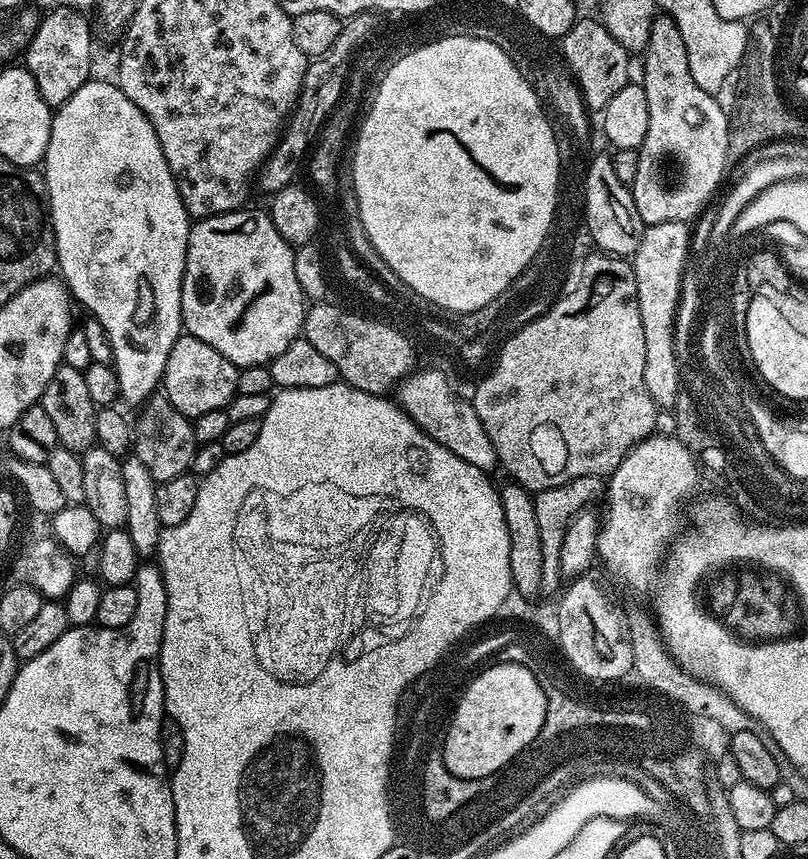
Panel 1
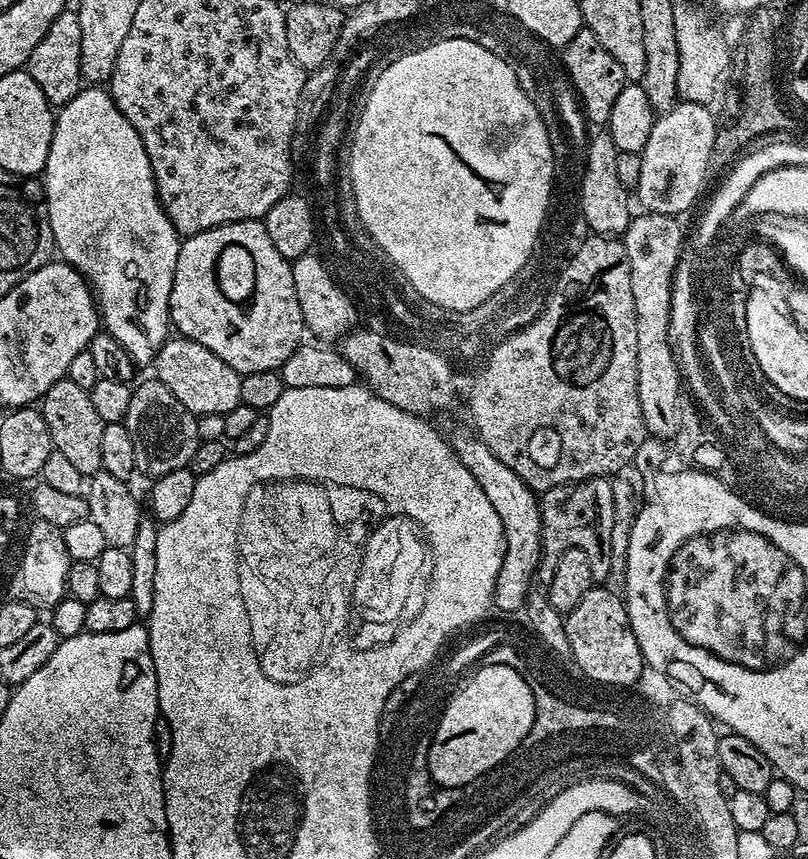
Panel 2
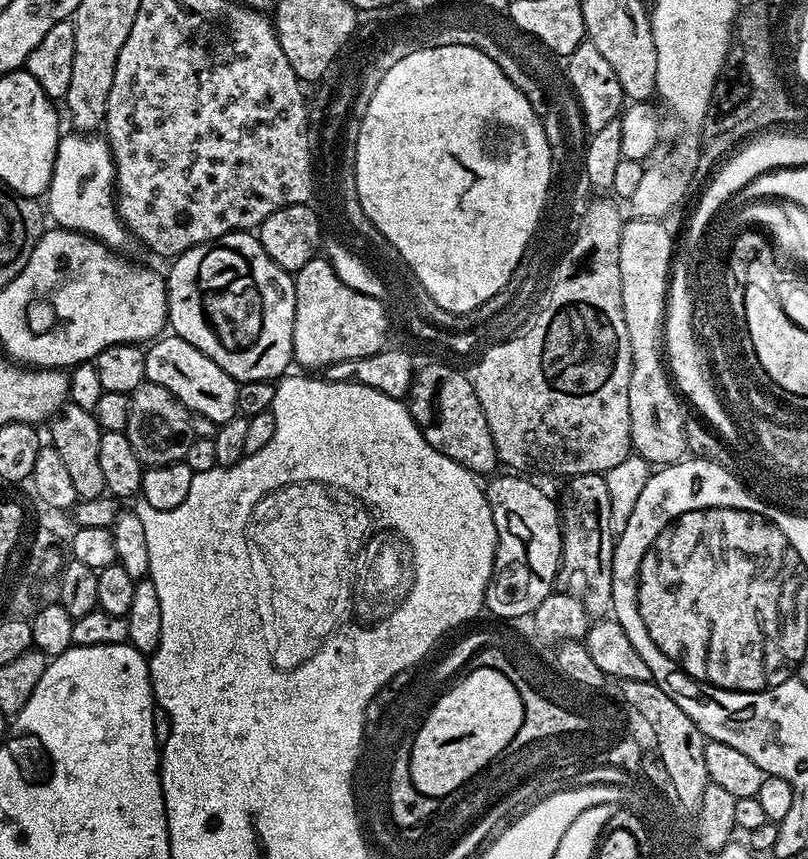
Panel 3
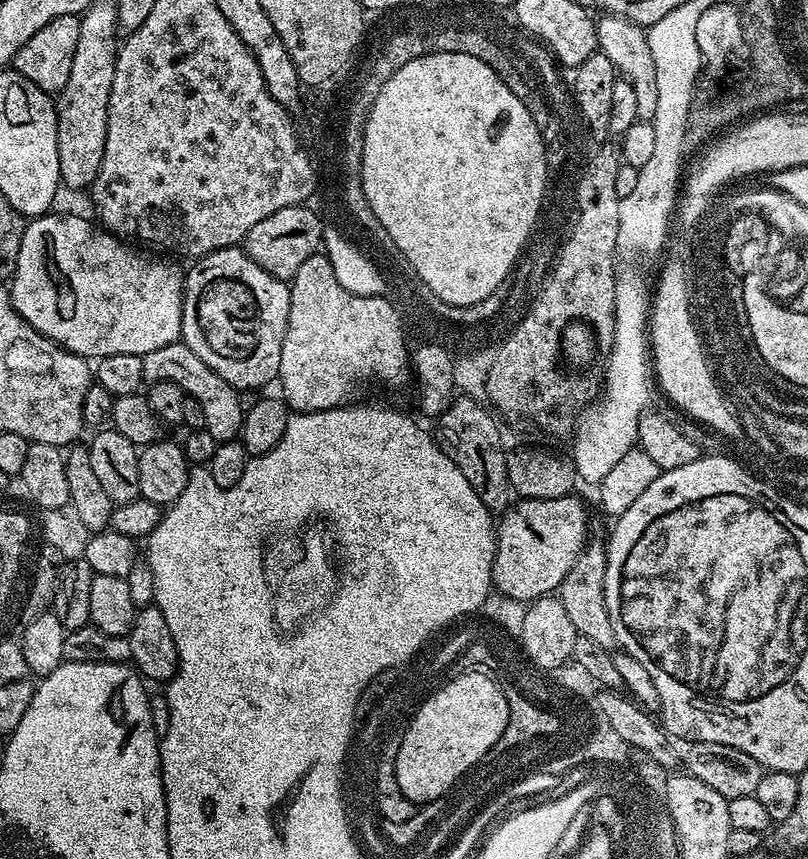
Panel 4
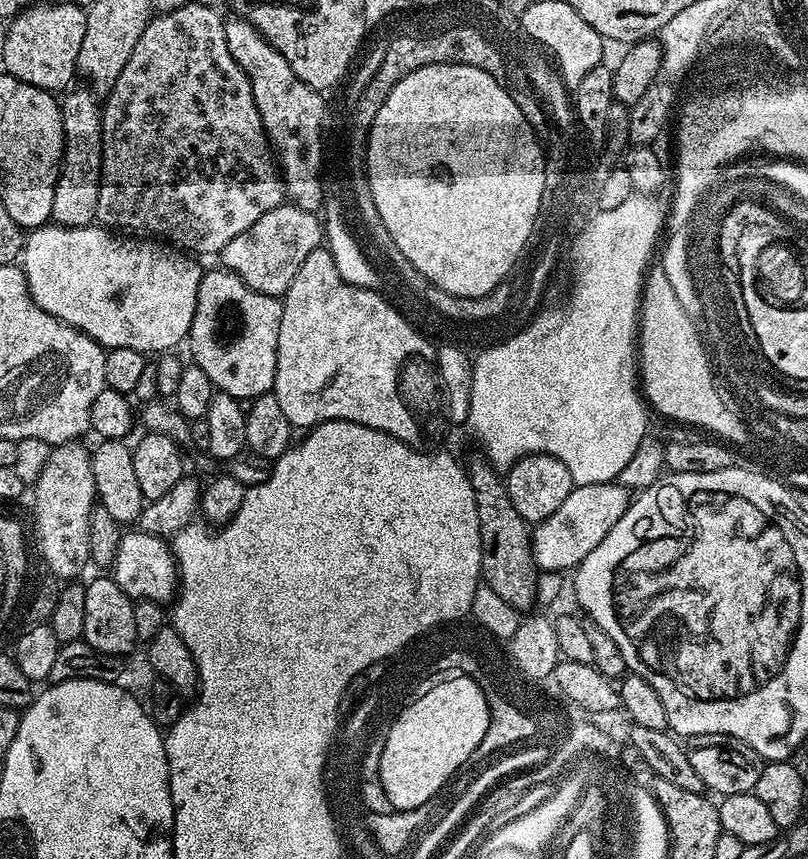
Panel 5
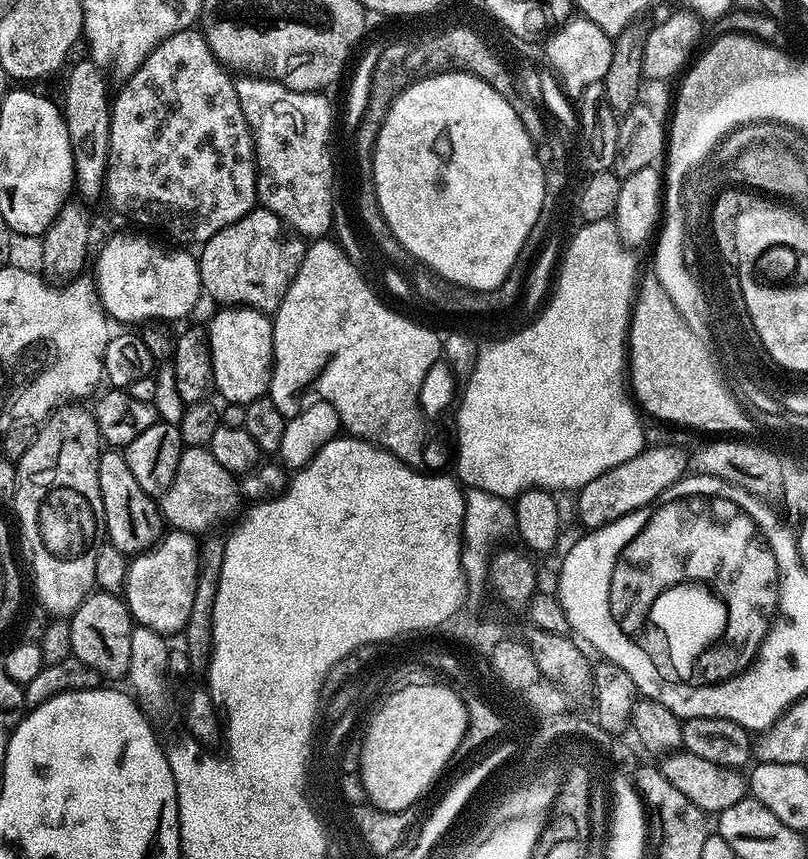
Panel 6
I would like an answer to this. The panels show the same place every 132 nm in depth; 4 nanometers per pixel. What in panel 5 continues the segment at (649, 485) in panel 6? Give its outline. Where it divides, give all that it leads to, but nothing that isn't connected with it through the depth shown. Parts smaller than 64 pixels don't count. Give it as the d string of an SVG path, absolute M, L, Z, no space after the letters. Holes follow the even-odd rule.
M619 482L611 484L581 484L573 487L572 492L555 510L550 518L535 525L532 537L532 553L537 569L545 572L561 572L566 568L575 569L610 534L614 522L626 514L630 503L629 489ZM629 495L629 496L628 496Z

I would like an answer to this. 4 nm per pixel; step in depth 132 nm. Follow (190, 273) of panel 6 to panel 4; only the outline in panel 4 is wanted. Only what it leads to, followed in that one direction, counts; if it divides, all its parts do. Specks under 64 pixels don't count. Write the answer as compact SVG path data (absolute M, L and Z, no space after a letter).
M54 213L35 217L25 225L9 287L12 304L19 316L43 336L90 360L110 354L144 355L177 343L181 337L184 303L183 269L152 256L156 254L151 251L126 243L82 216Z

